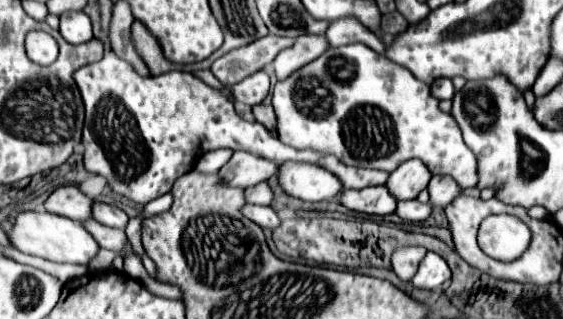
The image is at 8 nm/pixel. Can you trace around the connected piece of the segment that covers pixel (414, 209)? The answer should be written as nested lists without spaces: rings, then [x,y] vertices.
[[[405,200],[405,202],[397,204],[395,214],[407,222],[421,222],[421,220],[427,220],[431,216],[431,206],[421,204],[419,200]]]

